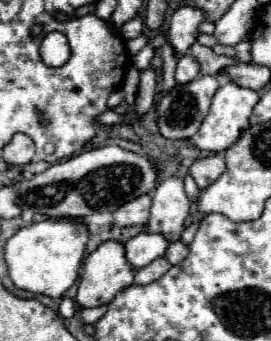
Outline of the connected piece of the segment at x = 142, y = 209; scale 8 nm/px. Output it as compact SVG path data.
M142 195L134 201L128 201L114 213L114 225L116 227L128 227L128 225L144 227L150 219L150 207L152 207L150 195Z

